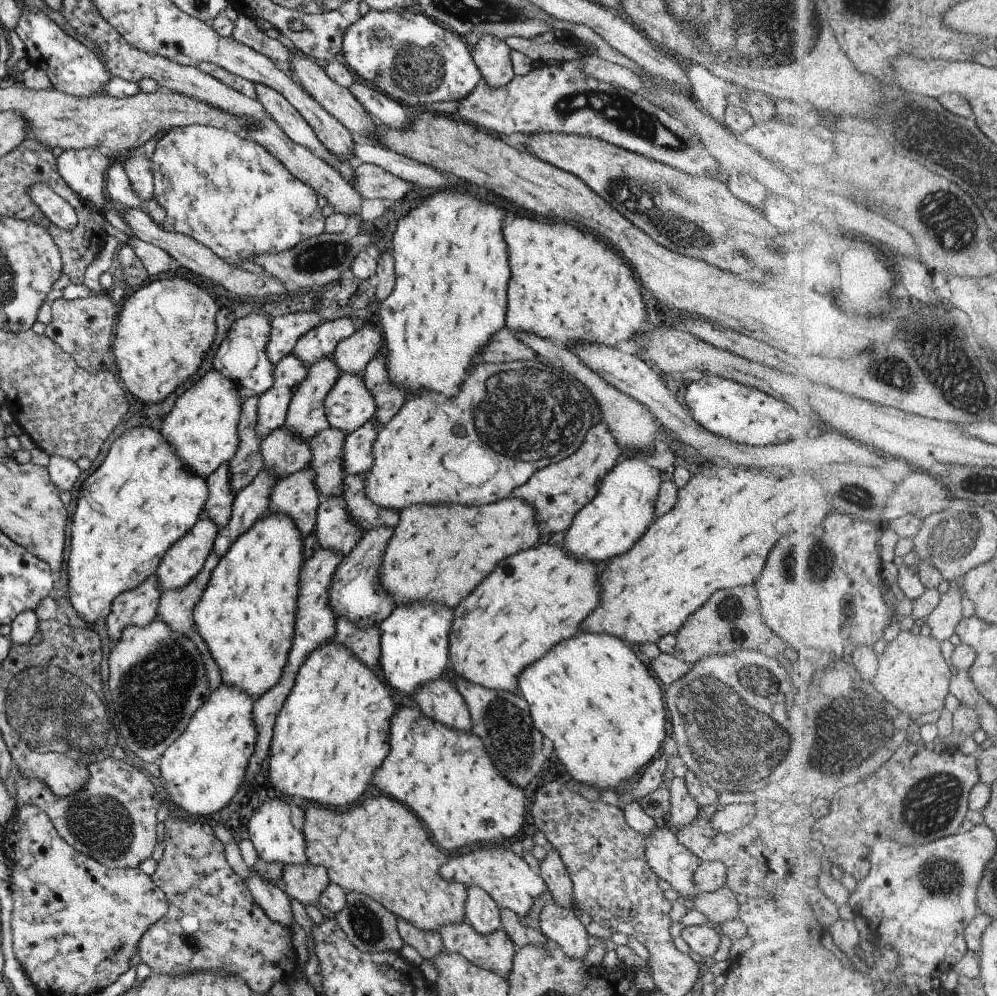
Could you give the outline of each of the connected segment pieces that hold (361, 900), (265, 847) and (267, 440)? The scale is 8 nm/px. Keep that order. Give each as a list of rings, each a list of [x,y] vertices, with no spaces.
[[[358,892],[346,893],[345,904],[341,910],[336,912],[333,918],[337,921],[339,928],[345,933],[346,939],[361,952],[395,952],[399,951],[403,944],[396,929],[397,917],[366,894]]]
[[[268,799],[267,802],[260,804],[247,821],[247,834],[255,852],[265,862],[280,862],[284,867],[300,865],[307,861],[303,833],[294,827],[290,803],[287,804],[283,799]]]
[[[285,426],[277,427],[261,439],[260,453],[264,466],[269,467],[277,479],[306,467],[311,458],[308,442]]]

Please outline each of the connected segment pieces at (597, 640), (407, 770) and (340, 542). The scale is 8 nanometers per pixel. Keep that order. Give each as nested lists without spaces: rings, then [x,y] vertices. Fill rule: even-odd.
[[[579,632],[577,636],[557,642],[557,646],[551,646],[549,652],[545,652],[537,662],[525,666],[525,670],[521,670],[517,675],[516,692],[521,695],[528,704],[529,714],[533,726],[553,742],[555,754],[559,758],[559,762],[565,766],[565,770],[571,774],[571,778],[575,780],[575,784],[586,784],[592,786],[597,791],[609,791],[613,786],[617,786],[621,780],[633,778],[641,768],[643,768],[650,760],[661,754],[661,742],[665,735],[669,734],[669,722],[667,720],[667,710],[661,698],[661,692],[657,682],[653,676],[649,674],[649,670],[637,659],[633,650],[629,648],[626,642],[616,636],[609,634],[589,634],[589,632]]]
[[[403,706],[390,718],[389,754],[375,770],[371,782],[385,796],[405,804],[427,826],[433,842],[447,852],[471,845],[508,844],[523,824],[525,794],[493,766],[481,739],[427,718],[415,706]]]
[[[321,494],[319,506],[316,508],[315,535],[321,547],[339,551],[345,556],[361,538],[362,528],[347,514],[346,504],[341,495],[325,497]]]

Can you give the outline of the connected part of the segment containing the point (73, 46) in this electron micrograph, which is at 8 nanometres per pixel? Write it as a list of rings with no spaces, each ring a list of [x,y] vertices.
[[[24,5],[21,6],[21,16],[14,31],[24,44],[25,57],[29,64],[41,69],[47,75],[53,89],[74,97],[104,94],[102,86],[111,77],[104,69],[104,65],[84,44],[61,30],[47,14],[41,11],[33,12]]]

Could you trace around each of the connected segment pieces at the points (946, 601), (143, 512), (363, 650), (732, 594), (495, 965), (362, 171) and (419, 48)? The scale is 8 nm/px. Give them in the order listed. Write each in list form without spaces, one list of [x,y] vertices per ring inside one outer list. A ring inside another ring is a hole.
[[[957,581],[951,582],[949,590],[942,594],[939,606],[927,620],[931,634],[935,638],[949,640],[953,634],[956,634],[957,625],[964,619],[963,606],[961,606],[963,595]]]
[[[130,428],[124,433],[121,433],[109,446],[109,450],[103,458],[103,462],[99,464],[97,470],[92,472],[80,486],[75,513],[73,514],[71,527],[69,530],[69,554],[67,554],[66,573],[68,576],[67,588],[70,603],[76,610],[79,618],[85,623],[101,623],[109,614],[111,601],[119,594],[131,590],[133,587],[139,586],[143,580],[149,575],[155,573],[155,569],[164,555],[164,552],[186,532],[191,530],[191,527],[203,516],[204,504],[208,497],[208,488],[206,479],[193,474],[181,462],[181,459],[176,455],[174,448],[161,436],[161,433],[151,428]]]
[[[345,616],[336,618],[336,633],[333,641],[346,646],[367,668],[379,664],[380,634],[378,627],[369,625],[357,627]]]
[[[754,585],[736,586],[712,592],[709,600],[681,623],[674,637],[676,643],[672,655],[686,665],[692,665],[707,655],[727,654],[737,649],[759,650],[765,656],[775,656],[783,648],[787,648],[785,642],[762,621]]]
[[[463,920],[444,924],[437,932],[446,951],[460,954],[469,962],[493,971],[506,980],[515,946],[501,928],[482,935]]]
[[[359,163],[354,165],[354,177],[349,185],[361,200],[390,200],[403,197],[412,188],[411,184],[393,176],[381,167]]]
[[[370,9],[350,24],[339,52],[355,79],[374,87],[402,106],[460,101],[481,78],[465,39],[439,26],[423,13]]]

